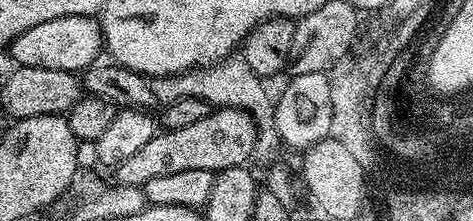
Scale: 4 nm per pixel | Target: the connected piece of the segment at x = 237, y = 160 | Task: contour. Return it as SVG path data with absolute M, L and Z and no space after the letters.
M233 107L210 109L203 120L196 124L174 130L154 133L143 148L139 148L128 160L123 160L115 168L116 185L144 187L154 176L168 176L174 172L184 172L190 168L207 168L214 172L244 166L253 157L257 142L257 128L253 115Z

